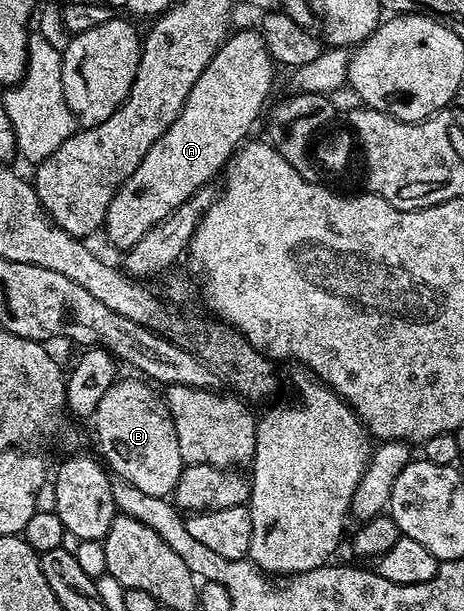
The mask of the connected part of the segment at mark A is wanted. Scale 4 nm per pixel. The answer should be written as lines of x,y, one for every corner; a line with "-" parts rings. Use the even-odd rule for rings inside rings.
255,28
240,29
229,36
214,55
214,59
210,59
202,75
198,75
198,83
194,83
178,119
174,119
174,123
166,127
166,131
156,140
154,147
146,151
146,159
138,163
134,175
130,175
130,179
126,179
126,183
122,183
122,187
114,195
102,226
103,232
108,232
110,244
117,245
120,251
132,249
134,243
138,243
138,239
142,239
142,235
150,231
150,227
162,223
162,219
166,219
175,209
182,207
182,203
186,203
190,195
194,195
204,185
215,182
221,176
233,153
251,134
248,132
251,131
252,124
259,119
264,104
265,109
269,104
272,69
274,70
273,59
259,31

